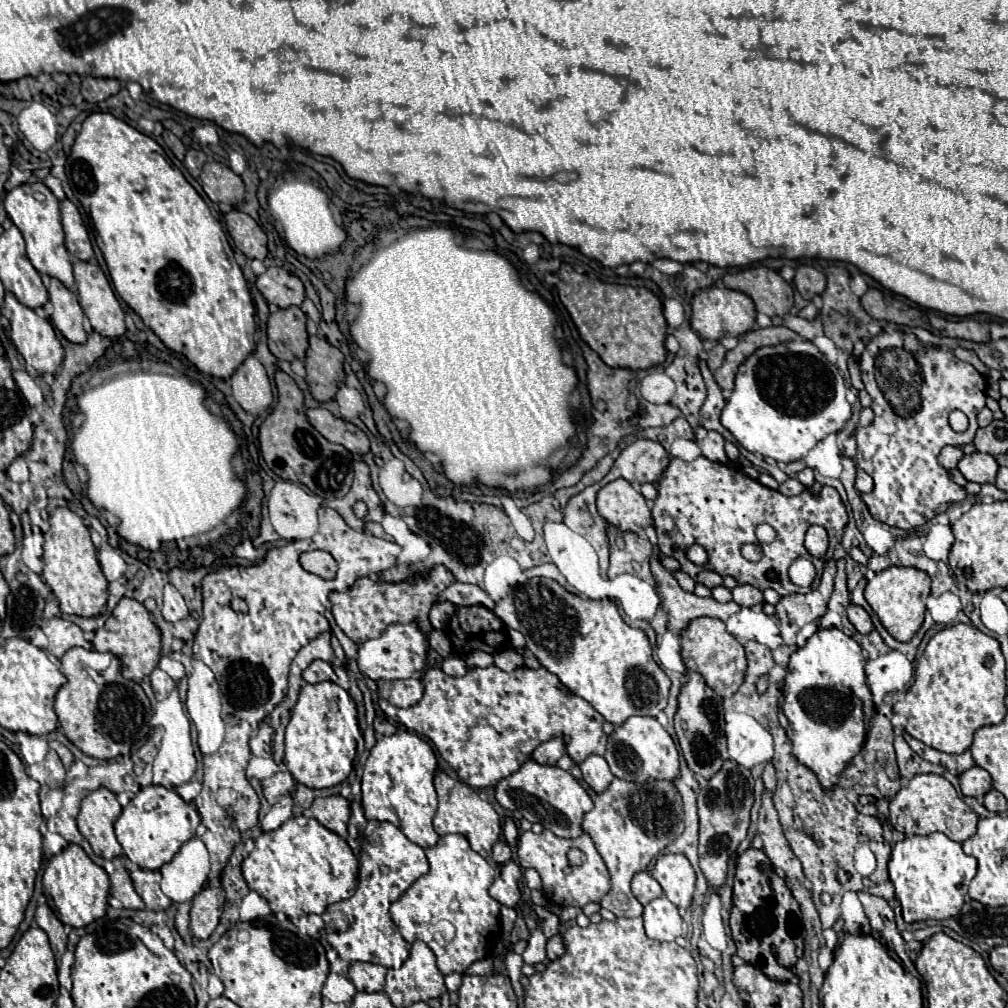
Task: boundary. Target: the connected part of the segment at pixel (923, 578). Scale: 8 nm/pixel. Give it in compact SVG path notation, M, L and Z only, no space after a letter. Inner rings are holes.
M888 567L878 571L872 581L868 581L864 591L870 607L880 617L888 633L898 641L910 641L920 629L926 611L926 599L930 595L930 577L916 567Z

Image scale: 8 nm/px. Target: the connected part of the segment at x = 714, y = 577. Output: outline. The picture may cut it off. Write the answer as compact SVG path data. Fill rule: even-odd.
M704 569L704 571L700 571L698 573L698 577L696 577L696 581L698 583L704 583L706 587L718 587L718 585L722 585L722 577L718 575L718 573L714 573L714 571L708 571L708 569Z

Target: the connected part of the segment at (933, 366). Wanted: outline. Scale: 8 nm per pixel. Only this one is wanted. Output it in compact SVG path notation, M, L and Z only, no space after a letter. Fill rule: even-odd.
M880 333L868 341L860 357L860 371L876 415L868 429L856 429L858 455L854 461L874 479L874 491L862 495L862 501L874 519L890 527L914 529L946 511L952 503L966 499L966 491L938 465L938 453L946 445L964 447L972 443L978 429L976 415L986 405L986 377L950 351L938 347L926 347L926 351L922 351L914 339L912 343L906 339L906 349L900 349L900 345L890 343L890 333ZM890 355L894 357L894 365L888 365L888 369L894 367L892 381L882 369L890 363ZM956 409L970 421L964 433L956 433L948 425L948 415Z

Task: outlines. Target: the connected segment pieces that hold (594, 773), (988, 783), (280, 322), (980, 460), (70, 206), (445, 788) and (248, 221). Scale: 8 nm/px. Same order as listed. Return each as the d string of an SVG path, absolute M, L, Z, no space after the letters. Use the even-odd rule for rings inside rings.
M592 755L592 757L586 757L582 763L580 763L580 769L582 769L582 775L584 775L584 781L596 791L596 793L602 793L610 781L614 779L606 759L602 755Z
M974 765L960 775L960 789L964 795L976 797L978 801L982 801L984 795L992 789L992 777L988 771Z
M300 307L278 309L268 319L268 349L282 361L304 361L308 349L306 315Z
M976 451L972 455L964 455L958 461L958 469L966 477L966 481L974 481L974 483L994 483L996 473L998 473L998 463L994 461L992 455Z
M64 199L64 201L60 201L60 213L62 213L64 235L66 235L66 249L76 259L90 261L94 257L94 251L92 251L92 243L90 243L84 223L82 223L78 207L70 199Z
M442 771L436 773L434 787L438 793L438 809L436 809L436 817L434 817L436 833L438 835L448 835L448 833L464 835L468 839L468 843L472 845L472 849L490 861L492 845L498 841L498 837L502 833L502 823L500 823L500 817L494 811L494 807L488 801L480 799L478 793L470 785L462 783L460 779L452 779Z
M232 209L224 215L226 227L234 245L248 257L248 259L264 259L268 255L266 249L266 233L260 225L246 213Z

